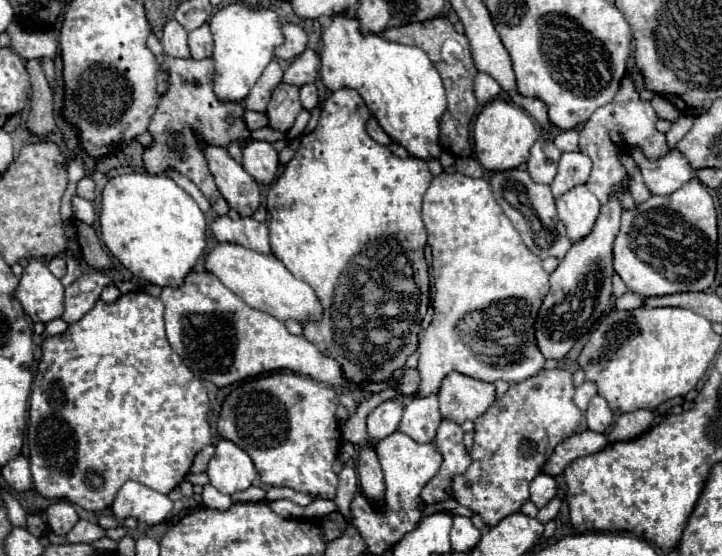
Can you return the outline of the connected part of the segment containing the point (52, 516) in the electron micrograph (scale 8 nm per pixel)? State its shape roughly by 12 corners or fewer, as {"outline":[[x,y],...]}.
{"outline":[[49,505],[47,523],[55,535],[67,535],[79,521],[73,505]]}

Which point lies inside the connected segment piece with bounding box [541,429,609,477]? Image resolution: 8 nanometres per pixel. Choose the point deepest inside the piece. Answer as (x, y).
(586, 443)

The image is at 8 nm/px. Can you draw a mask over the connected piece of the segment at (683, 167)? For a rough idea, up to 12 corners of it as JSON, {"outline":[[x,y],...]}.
{"outline":[[641,149],[639,163],[653,195],[671,195],[695,177],[677,149],[647,161]]}

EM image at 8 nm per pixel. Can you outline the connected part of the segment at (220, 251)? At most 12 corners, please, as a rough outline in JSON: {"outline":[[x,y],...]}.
{"outline":[[219,243],[205,269],[253,309],[321,321],[311,285],[273,255]]}

